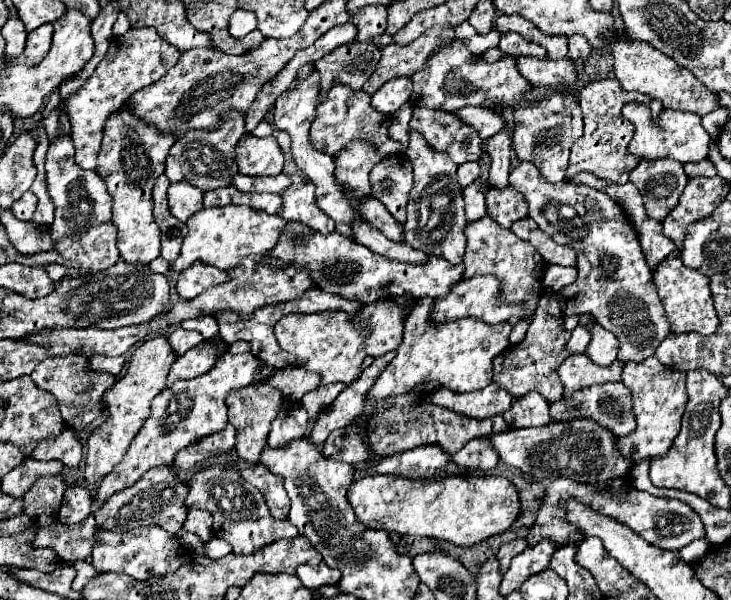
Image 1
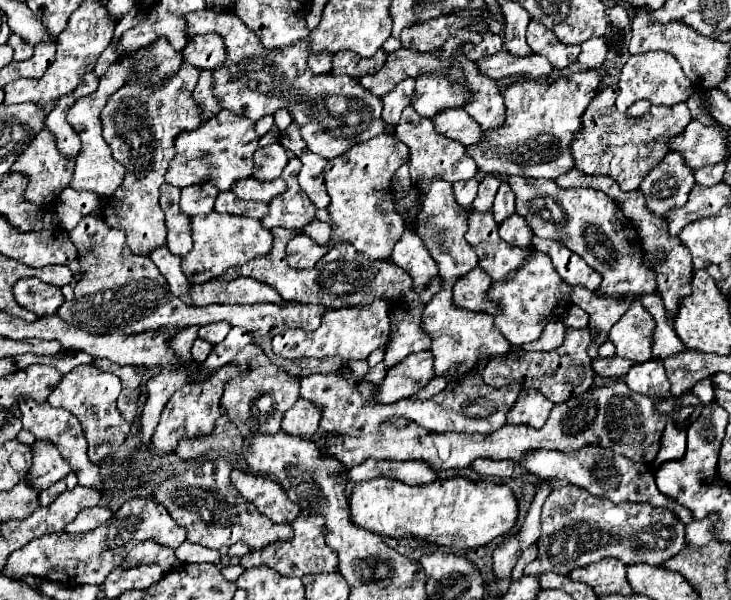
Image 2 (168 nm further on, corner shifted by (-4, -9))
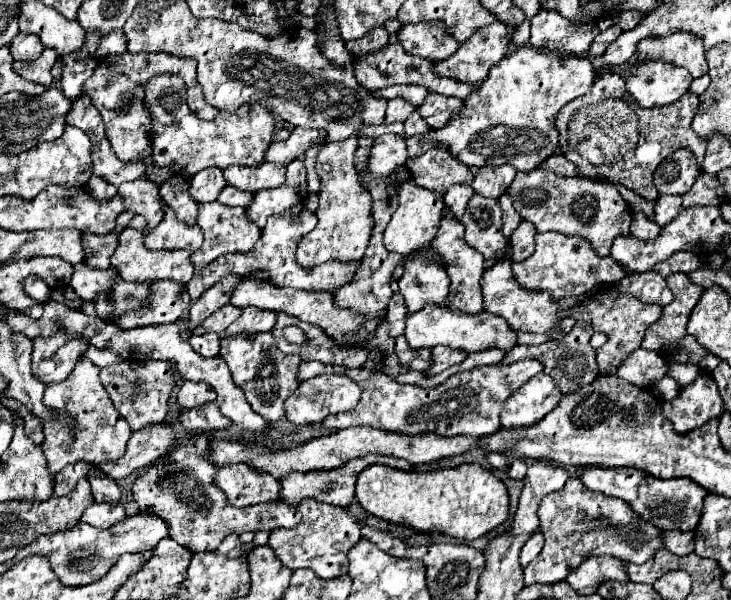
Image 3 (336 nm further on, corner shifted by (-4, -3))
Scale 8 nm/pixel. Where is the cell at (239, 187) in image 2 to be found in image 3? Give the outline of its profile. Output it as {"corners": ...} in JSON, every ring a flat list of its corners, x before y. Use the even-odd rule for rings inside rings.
{"corners":[[262,164,258,168,246,168,246,166,224,168,224,176,230,186,254,194,266,188,278,188,284,182,284,174,286,166,274,166,274,164]]}

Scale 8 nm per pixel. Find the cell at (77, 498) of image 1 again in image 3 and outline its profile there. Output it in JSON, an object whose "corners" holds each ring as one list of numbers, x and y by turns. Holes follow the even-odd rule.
{"corners":[[94,502,92,506,88,506,82,514,80,522,86,522,94,528,108,528,112,524,116,524,118,520,124,520,126,512,122,504,110,504,110,502]]}

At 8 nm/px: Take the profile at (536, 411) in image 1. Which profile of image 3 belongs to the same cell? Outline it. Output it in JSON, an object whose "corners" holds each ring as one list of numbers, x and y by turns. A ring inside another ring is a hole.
{"corners":[[544,372,532,376,528,384,518,388,506,402,500,418,502,426,532,426,556,408,562,392,554,386,552,378]]}

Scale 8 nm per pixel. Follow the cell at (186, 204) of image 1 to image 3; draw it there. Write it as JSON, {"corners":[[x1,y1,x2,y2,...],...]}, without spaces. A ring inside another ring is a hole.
{"corners":[[206,168,190,178,190,196,198,202,214,202,218,198,218,192,226,186,224,174,220,168]]}

